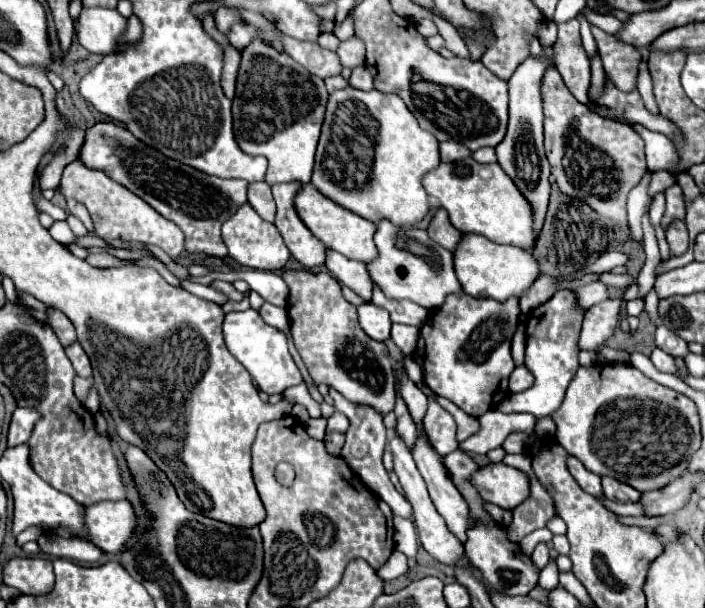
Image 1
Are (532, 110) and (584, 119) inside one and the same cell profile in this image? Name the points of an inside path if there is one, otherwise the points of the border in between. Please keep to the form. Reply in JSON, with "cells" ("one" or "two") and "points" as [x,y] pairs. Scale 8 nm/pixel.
{"cells":"two","points":[[552,182],[551,168],[543,143],[544,113],[541,85],[544,72],[554,64]]}

